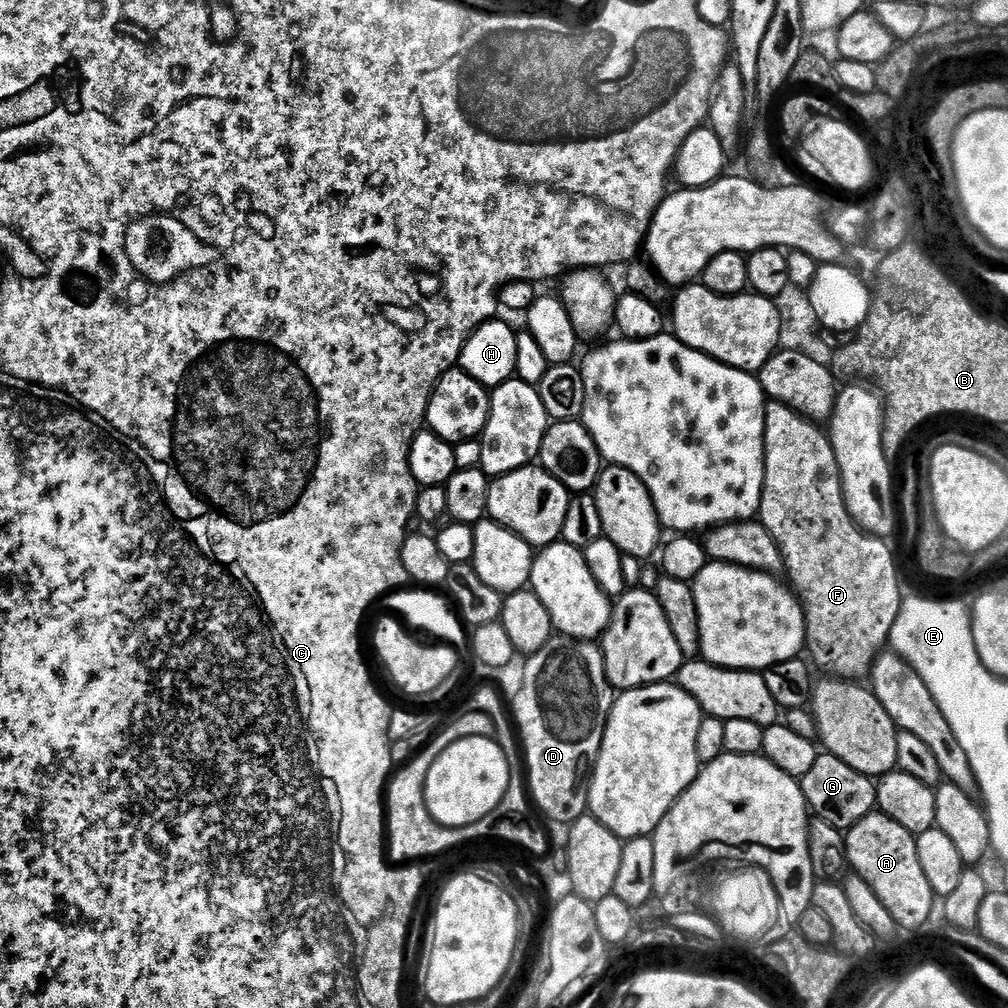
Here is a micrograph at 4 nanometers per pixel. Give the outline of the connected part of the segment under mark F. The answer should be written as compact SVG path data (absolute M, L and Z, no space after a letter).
M768 402L764 405L764 485L762 486L762 498L760 499L760 511L758 513L759 523L770 530L774 542L784 559L784 572L788 576L787 583L794 593L799 605L804 609L804 638L806 641L807 655L812 655L816 660L829 660L832 664L844 668L848 660L865 660L871 661L877 650L889 643L892 635L892 627L900 613L902 595L900 596L900 576L896 573L896 560L892 557L892 552L888 549L889 541L879 536L872 536L865 532L863 528L856 525L848 513L848 507L844 501L844 491L840 481L840 471L838 462L834 454L834 446L828 438L828 433L823 427L820 428L815 419L803 416L801 412L795 412L785 404Z

